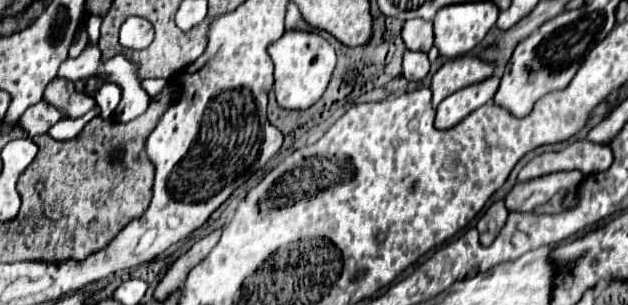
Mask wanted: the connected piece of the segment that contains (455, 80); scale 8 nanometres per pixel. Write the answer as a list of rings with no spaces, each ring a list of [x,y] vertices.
[[[461,56],[445,62],[431,80],[433,108],[437,108],[449,94],[457,92],[459,88],[481,82],[491,74],[493,74],[493,64],[487,64],[475,56]]]

